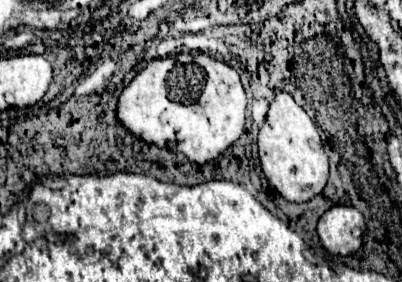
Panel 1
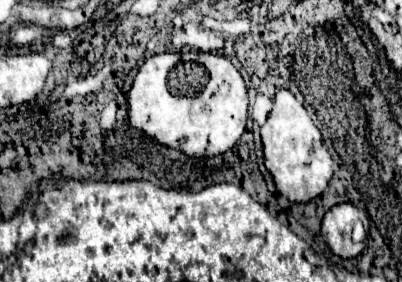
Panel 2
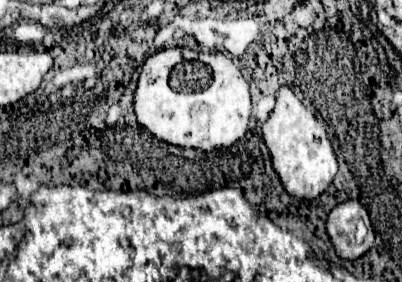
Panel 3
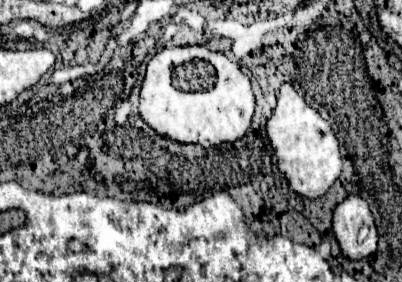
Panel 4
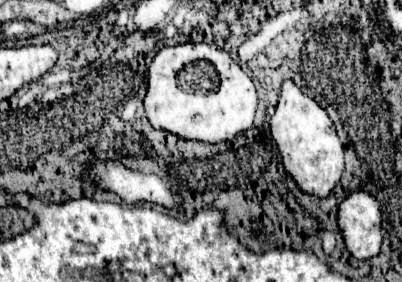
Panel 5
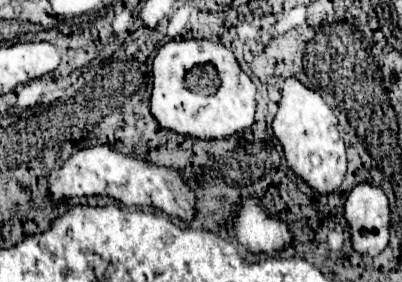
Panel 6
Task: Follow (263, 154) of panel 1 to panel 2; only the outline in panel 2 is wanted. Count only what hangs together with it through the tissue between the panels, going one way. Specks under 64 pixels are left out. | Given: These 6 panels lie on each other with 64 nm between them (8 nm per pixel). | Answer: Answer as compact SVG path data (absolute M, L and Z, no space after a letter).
M280 90L276 94L272 112L262 126L262 144L266 158L264 164L282 196L286 196L290 202L308 202L324 192L334 174L334 160L314 120L290 90Z

